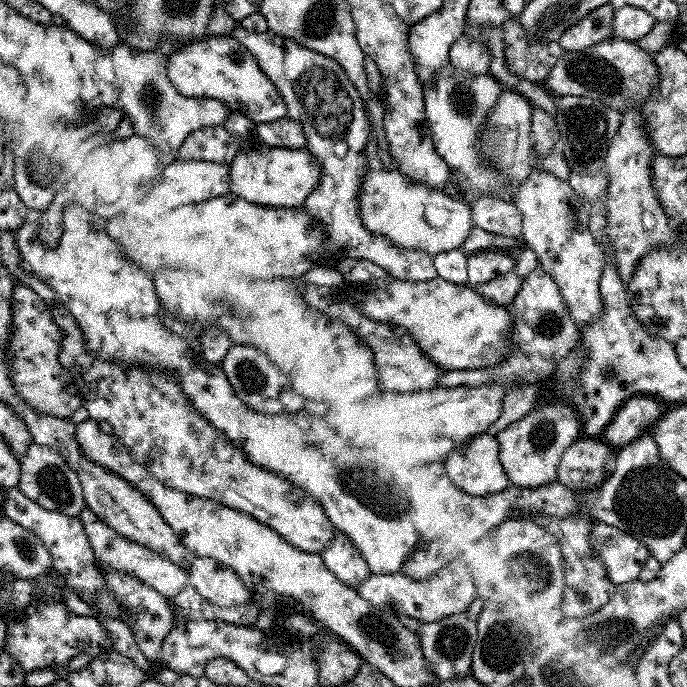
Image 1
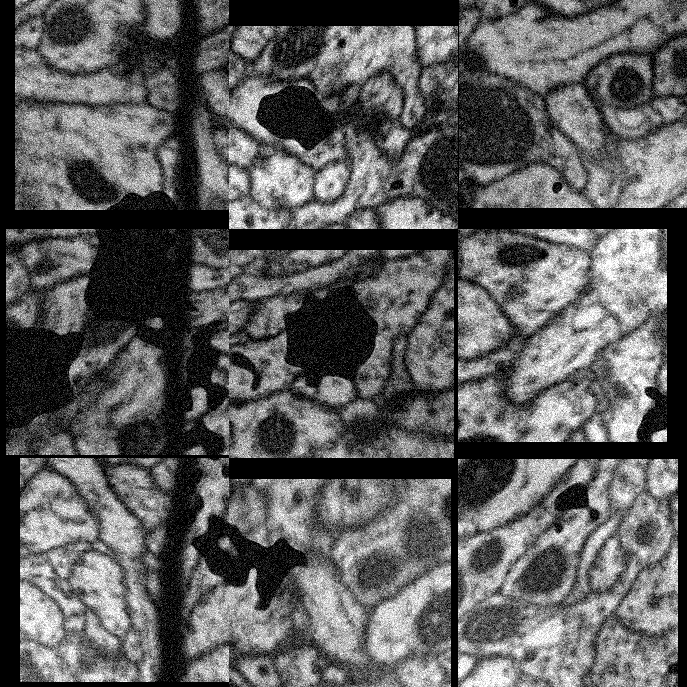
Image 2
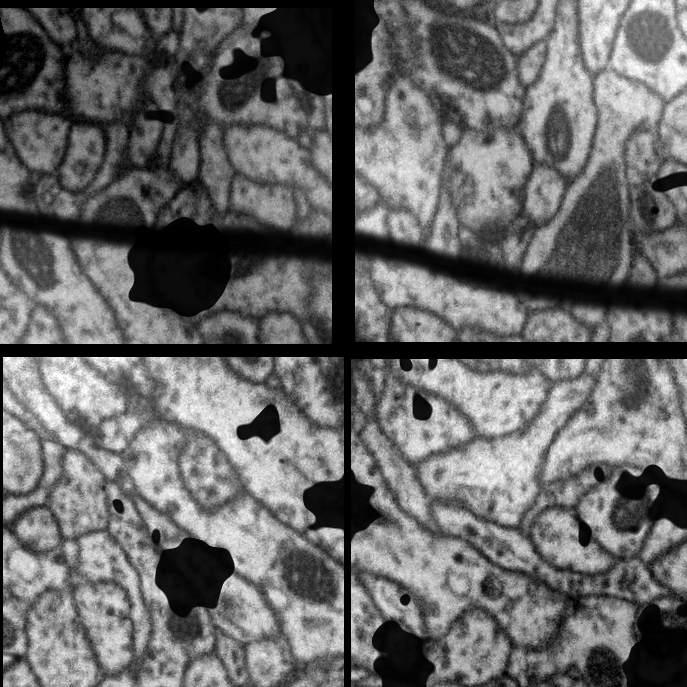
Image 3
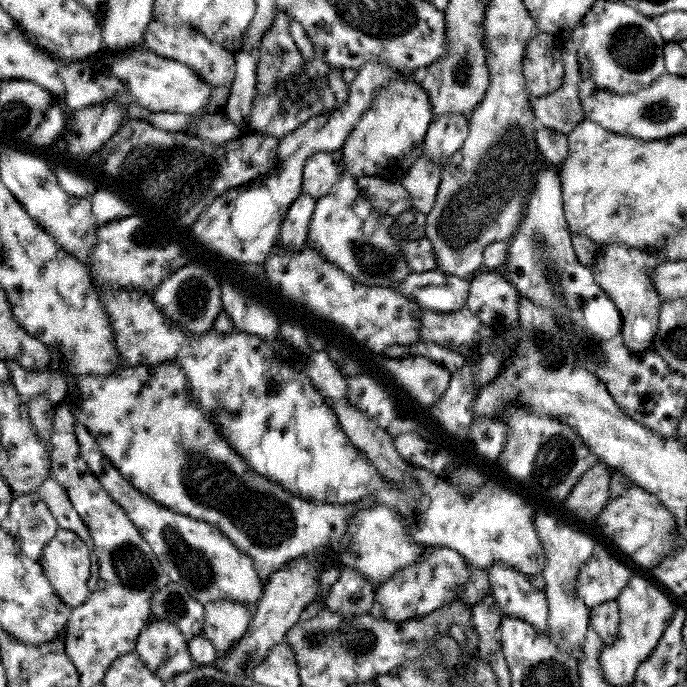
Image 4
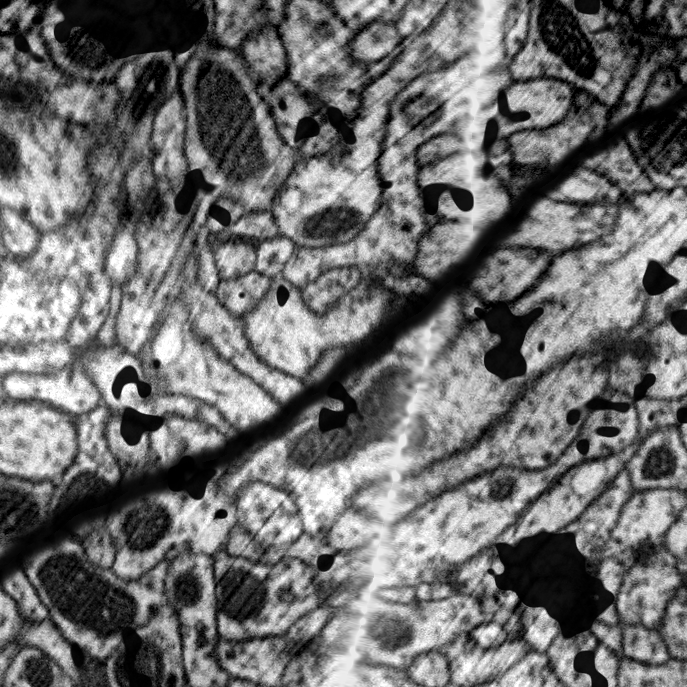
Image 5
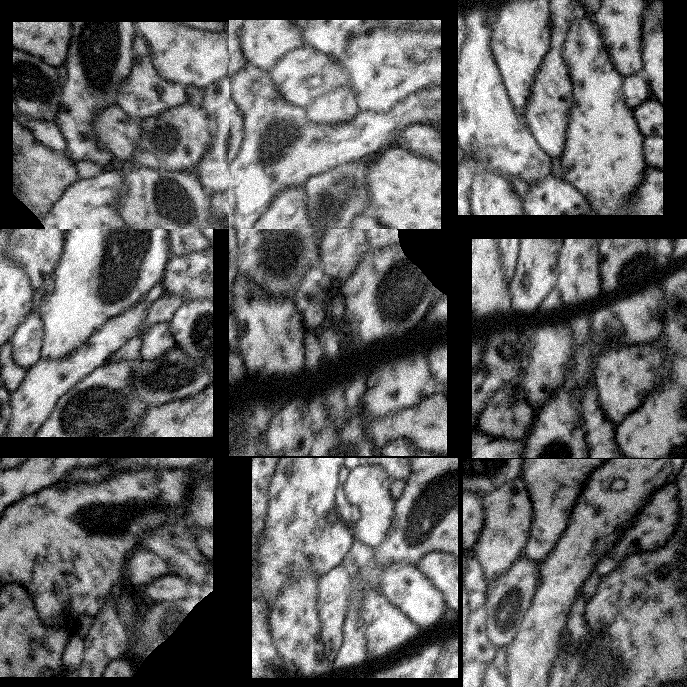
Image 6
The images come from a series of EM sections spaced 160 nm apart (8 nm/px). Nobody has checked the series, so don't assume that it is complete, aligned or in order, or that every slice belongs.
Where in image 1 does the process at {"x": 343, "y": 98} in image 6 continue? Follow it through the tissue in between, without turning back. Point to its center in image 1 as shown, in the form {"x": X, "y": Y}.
{"x": 585, "y": 465}

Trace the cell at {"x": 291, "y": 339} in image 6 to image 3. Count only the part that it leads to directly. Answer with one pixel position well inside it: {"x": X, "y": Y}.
{"x": 256, "y": 152}

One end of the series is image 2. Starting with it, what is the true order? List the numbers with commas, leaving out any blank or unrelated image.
2, 4, 3, 5, 1, 6

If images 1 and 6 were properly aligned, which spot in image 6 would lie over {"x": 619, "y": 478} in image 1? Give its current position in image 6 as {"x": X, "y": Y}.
{"x": 344, "y": 162}

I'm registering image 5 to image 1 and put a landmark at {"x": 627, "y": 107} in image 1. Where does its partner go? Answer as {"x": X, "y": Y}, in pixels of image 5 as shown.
{"x": 91, "y": 66}

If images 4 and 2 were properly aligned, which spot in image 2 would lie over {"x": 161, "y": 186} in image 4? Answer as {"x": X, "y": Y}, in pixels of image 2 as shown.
{"x": 487, "y": 133}

